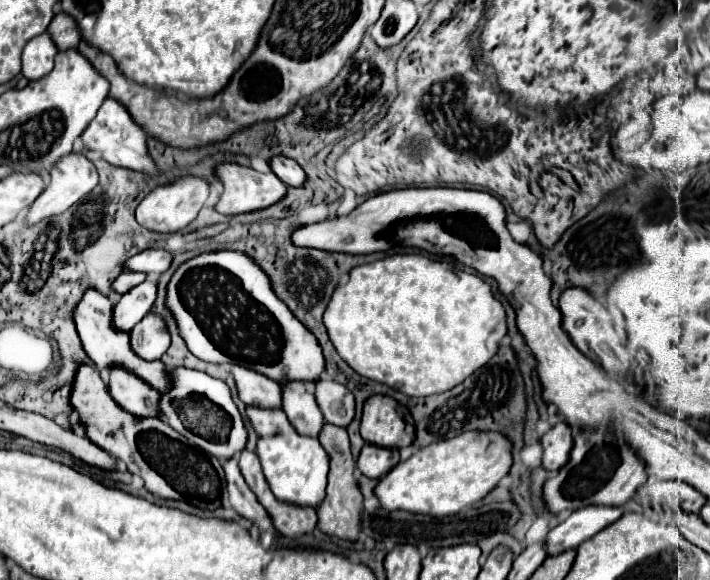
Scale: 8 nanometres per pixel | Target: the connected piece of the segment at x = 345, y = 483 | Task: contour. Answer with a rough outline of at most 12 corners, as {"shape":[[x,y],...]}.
{"shape":[[324,424],[330,456],[326,498],[324,534],[358,542],[364,496],[354,478],[346,428]]}

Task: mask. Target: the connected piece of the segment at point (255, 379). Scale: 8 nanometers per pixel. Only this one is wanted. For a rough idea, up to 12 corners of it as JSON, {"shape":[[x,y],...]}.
{"shape":[[240,366],[238,396],[258,408],[282,408],[278,382]]}

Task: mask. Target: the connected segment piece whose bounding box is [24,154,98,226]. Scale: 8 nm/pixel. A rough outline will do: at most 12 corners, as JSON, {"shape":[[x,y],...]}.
{"shape":[[66,154],[30,206],[34,226],[66,212],[98,184],[84,154]]}

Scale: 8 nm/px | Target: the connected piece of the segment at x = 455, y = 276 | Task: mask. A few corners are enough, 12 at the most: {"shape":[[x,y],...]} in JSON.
{"shape":[[422,254],[350,270],[336,352],[406,396],[458,386],[506,314]]}

